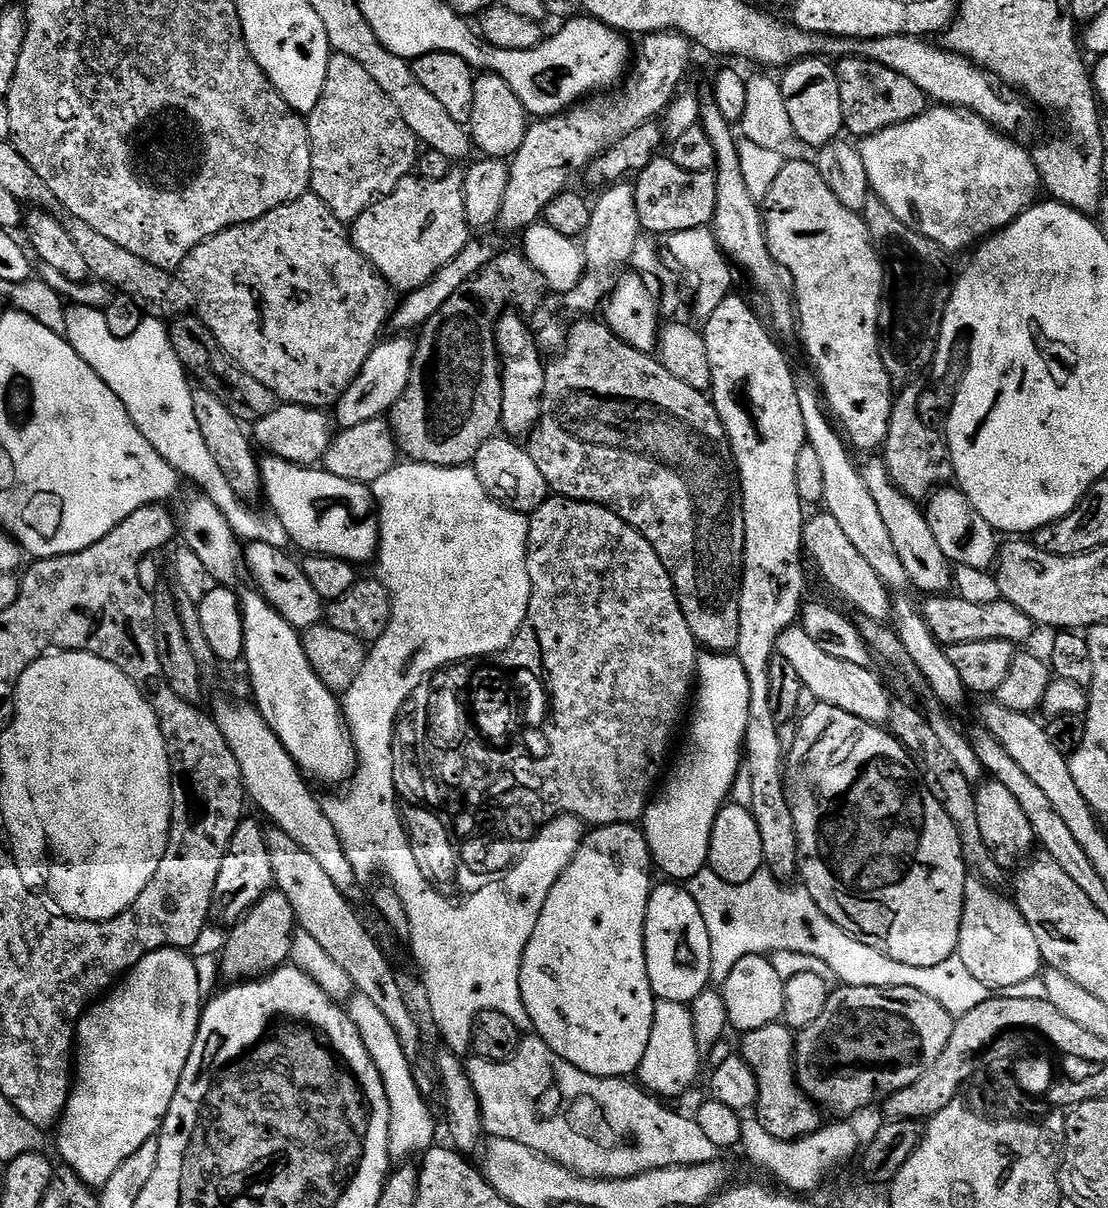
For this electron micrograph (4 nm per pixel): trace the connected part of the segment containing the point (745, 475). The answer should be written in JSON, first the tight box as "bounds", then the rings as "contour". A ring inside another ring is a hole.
{"bounds":[702,294,807,882],"contour":[[[730,294],[729,296],[727,296],[727,298],[725,298],[725,300],[723,300],[723,302],[719,304],[718,310],[714,310],[714,314],[710,314],[710,318],[708,320],[703,321],[702,335],[704,341],[706,342],[706,354],[710,358],[710,374],[712,375],[710,399],[713,406],[718,410],[718,418],[722,418],[722,426],[726,430],[726,434],[728,435],[728,441],[730,442],[730,446],[732,447],[732,458],[736,461],[736,475],[740,477],[740,500],[742,503],[744,503],[744,505],[742,506],[742,514],[744,515],[744,577],[740,579],[740,633],[738,634],[738,646],[736,647],[734,654],[742,662],[742,666],[746,670],[746,682],[750,682],[750,718],[748,719],[748,729],[746,730],[746,738],[744,739],[744,750],[742,753],[744,759],[742,764],[742,772],[743,775],[748,777],[748,781],[750,782],[750,802],[747,804],[747,807],[754,814],[754,822],[758,822],[758,835],[762,837],[762,854],[764,855],[764,868],[767,869],[767,871],[771,872],[777,880],[781,882],[788,882],[791,881],[791,876],[795,877],[797,875],[800,866],[800,859],[798,858],[798,834],[794,830],[794,814],[790,814],[790,802],[788,801],[788,799],[786,798],[786,794],[784,793],[784,765],[786,763],[786,751],[784,751],[784,749],[782,748],[782,744],[780,744],[778,740],[778,728],[776,719],[774,718],[774,710],[770,710],[770,662],[772,661],[773,656],[777,655],[776,643],[778,642],[778,638],[782,635],[782,633],[784,633],[784,631],[786,631],[788,628],[793,627],[793,625],[797,623],[798,617],[802,611],[802,605],[805,603],[806,600],[806,597],[804,597],[804,564],[806,568],[806,560],[804,557],[804,522],[806,519],[806,508],[805,505],[800,503],[800,499],[798,498],[798,486],[794,482],[794,466],[798,466],[798,450],[802,450],[802,446],[806,443],[807,436],[806,428],[803,425],[801,407],[798,404],[798,390],[796,389],[796,383],[798,380],[796,376],[792,377],[792,368],[790,365],[788,365],[788,360],[786,357],[784,357],[783,350],[780,349],[778,345],[776,345],[777,337],[773,335],[773,333],[770,331],[769,325],[765,323],[765,321],[762,319],[762,316],[762,321],[760,321],[759,314],[756,313],[755,310],[752,309],[751,306],[748,305],[742,297],[736,295],[737,294]]]}

